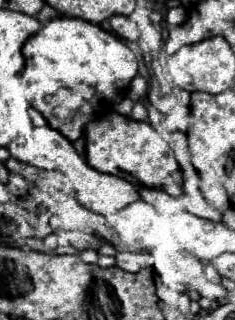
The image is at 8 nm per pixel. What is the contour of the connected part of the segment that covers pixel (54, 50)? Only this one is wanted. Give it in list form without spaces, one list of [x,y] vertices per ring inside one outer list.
[[[55,18],[47,22],[25,42],[23,52],[27,56],[27,64],[21,78],[25,84],[33,86],[41,102],[45,96],[53,96],[61,88],[81,88],[81,92],[85,92],[85,100],[91,104],[111,100],[117,86],[129,84],[139,70],[137,56],[125,40],[79,18]]]

